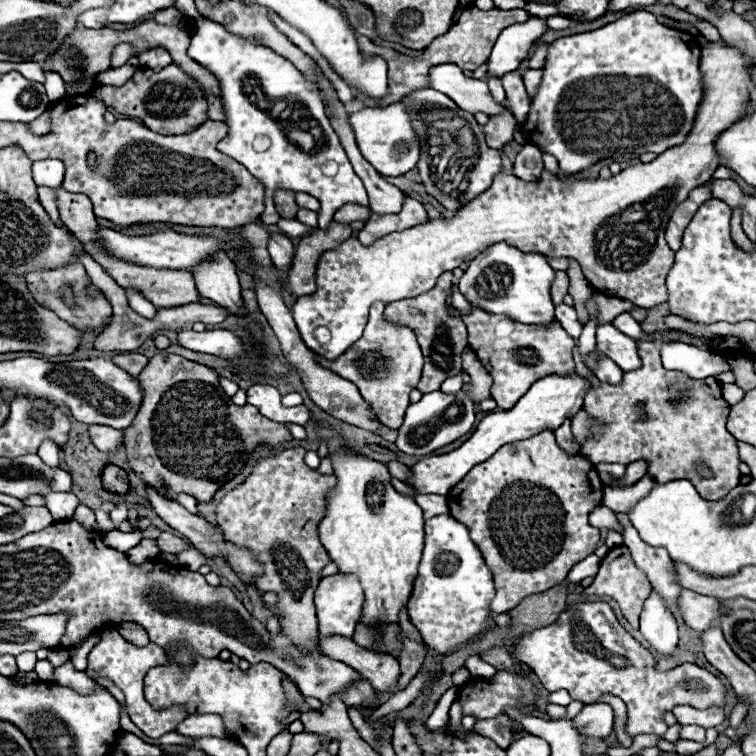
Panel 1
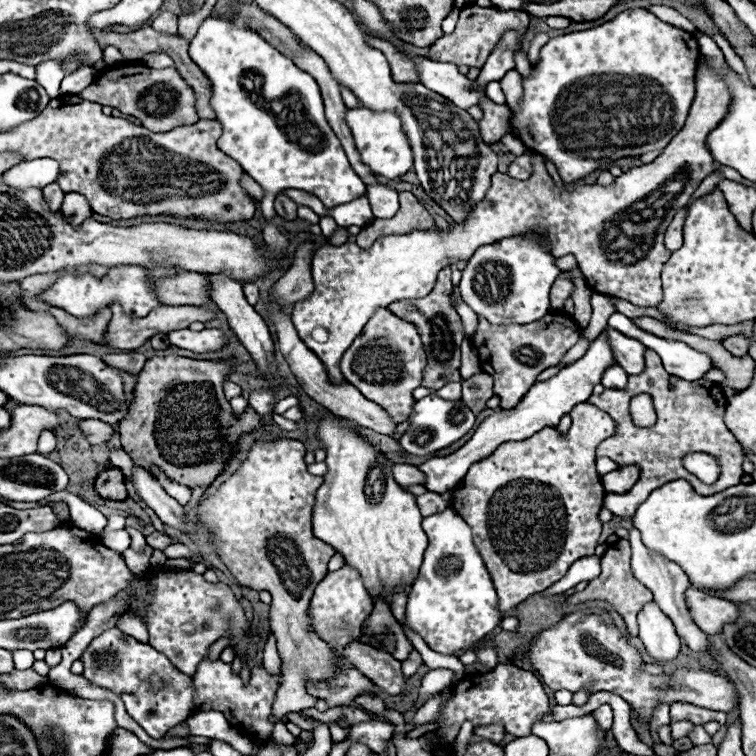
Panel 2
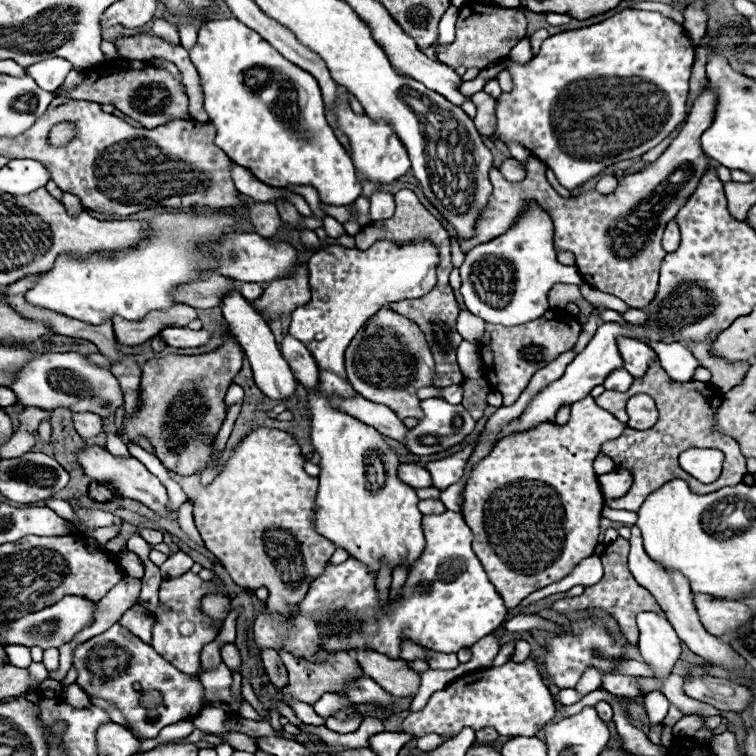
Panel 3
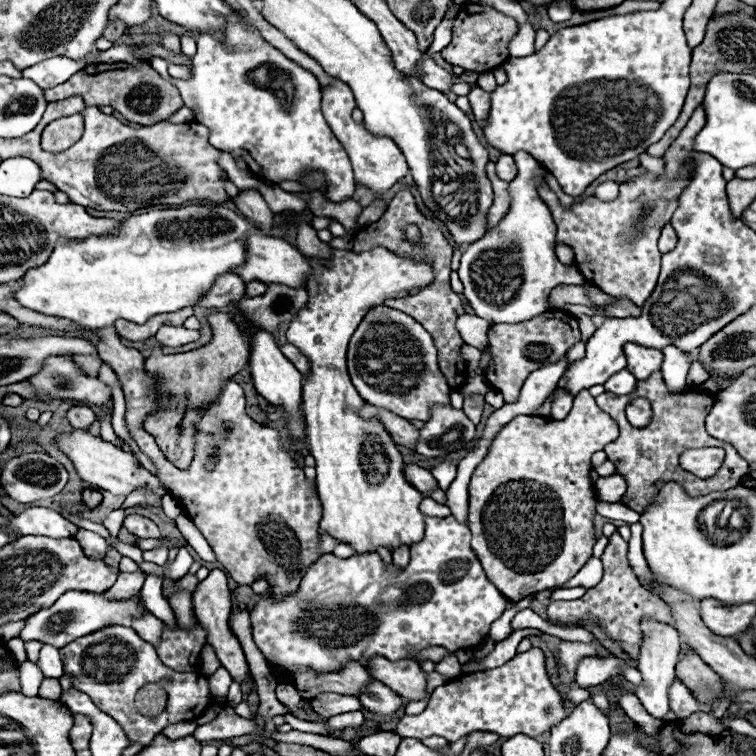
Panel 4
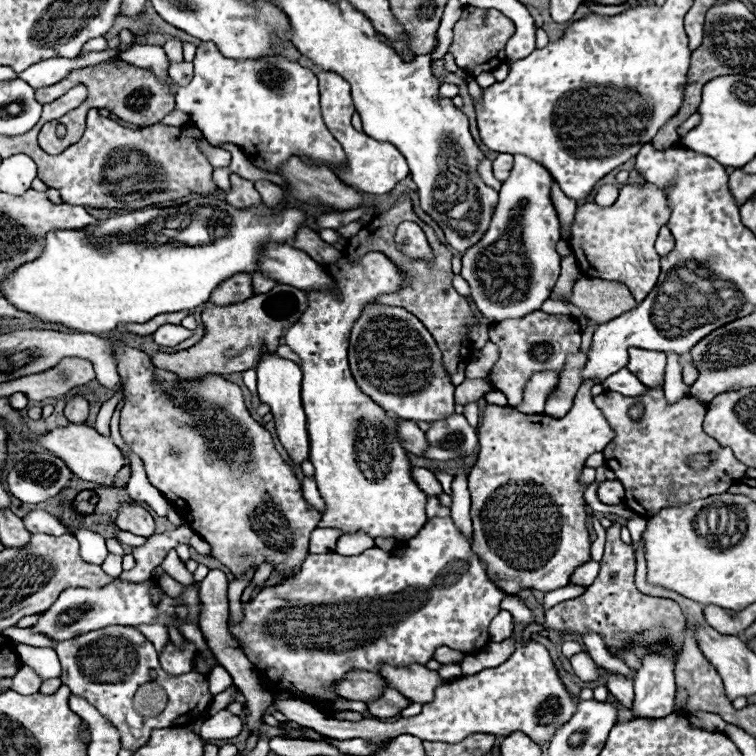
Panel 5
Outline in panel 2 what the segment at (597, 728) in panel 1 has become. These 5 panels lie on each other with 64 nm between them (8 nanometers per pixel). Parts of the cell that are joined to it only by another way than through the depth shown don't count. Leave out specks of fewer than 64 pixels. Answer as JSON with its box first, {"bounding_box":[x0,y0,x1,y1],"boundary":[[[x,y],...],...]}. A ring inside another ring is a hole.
{"bounding_box":[594,704,612,730],"boundary":[[[602,704],[600,708],[594,710],[594,718],[596,718],[596,722],[602,730],[610,730],[610,726],[612,726],[612,708],[608,704]]]}

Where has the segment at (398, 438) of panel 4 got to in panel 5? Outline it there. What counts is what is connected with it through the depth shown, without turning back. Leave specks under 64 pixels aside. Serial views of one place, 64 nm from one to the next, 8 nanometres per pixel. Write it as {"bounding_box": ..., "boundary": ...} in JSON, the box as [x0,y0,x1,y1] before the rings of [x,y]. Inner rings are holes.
{"bounding_box":[398,420,428,456],"boundary":[[[398,420],[398,432],[400,432],[400,440],[408,452],[412,452],[416,456],[424,456],[424,452],[428,448],[428,440],[426,440],[426,432],[422,432],[416,426],[416,422]]]}

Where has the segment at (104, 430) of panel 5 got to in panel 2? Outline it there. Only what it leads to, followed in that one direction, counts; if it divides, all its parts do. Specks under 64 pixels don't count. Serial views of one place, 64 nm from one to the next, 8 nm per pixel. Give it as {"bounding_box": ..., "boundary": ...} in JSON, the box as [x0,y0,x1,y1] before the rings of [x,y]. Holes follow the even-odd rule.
{"bounding_box":[109,449,134,476],"boundary":[[[123,449],[113,450],[111,452],[109,460],[114,466],[121,468],[126,476],[130,476],[130,470],[133,467],[134,463],[127,452],[125,452]]]}

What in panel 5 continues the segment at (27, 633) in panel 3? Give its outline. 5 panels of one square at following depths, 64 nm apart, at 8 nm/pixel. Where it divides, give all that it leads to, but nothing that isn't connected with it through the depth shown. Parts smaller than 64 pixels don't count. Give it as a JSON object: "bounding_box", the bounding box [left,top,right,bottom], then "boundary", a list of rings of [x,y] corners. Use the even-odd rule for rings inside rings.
{"bounding_box":[34,578,202,642],"boundary":[[[114,578],[110,584],[102,586],[102,588],[66,588],[60,598],[56,600],[56,604],[46,610],[42,614],[42,618],[38,620],[38,624],[34,624],[34,628],[38,632],[44,632],[46,636],[50,636],[56,642],[62,640],[70,640],[74,636],[80,636],[82,632],[90,632],[90,630],[98,630],[98,628],[106,628],[106,626],[140,626],[140,624],[162,624],[164,628],[168,626],[176,626],[180,628],[182,620],[176,614],[178,606],[186,606],[188,608],[188,622],[198,624],[198,616],[202,610],[200,598],[198,598],[198,582],[192,582],[184,588],[182,596],[178,598],[170,598],[162,588],[158,588],[158,604],[152,604],[150,598],[150,588],[154,588],[156,578],[148,578],[140,584],[132,584],[132,582],[124,582],[122,578]]]}

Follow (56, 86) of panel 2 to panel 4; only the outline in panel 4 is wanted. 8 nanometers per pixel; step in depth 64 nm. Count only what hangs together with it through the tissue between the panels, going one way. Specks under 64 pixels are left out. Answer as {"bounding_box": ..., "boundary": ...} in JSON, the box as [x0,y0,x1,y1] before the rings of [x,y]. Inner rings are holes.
{"bounding_box":[22,56,88,88],"boundary":[[[54,56],[54,58],[42,60],[26,70],[22,70],[22,76],[30,78],[40,88],[52,88],[54,84],[66,82],[72,74],[76,74],[78,70],[82,70],[86,66],[88,66],[88,62],[84,62],[84,60],[76,62],[76,60],[70,60],[64,56]]]}

